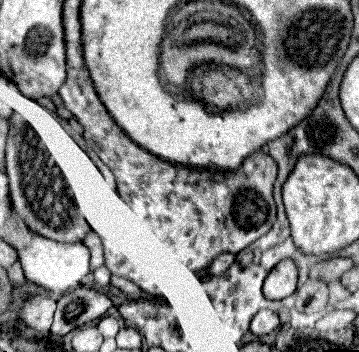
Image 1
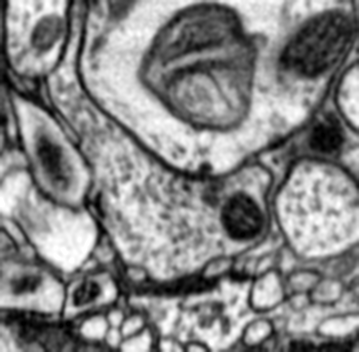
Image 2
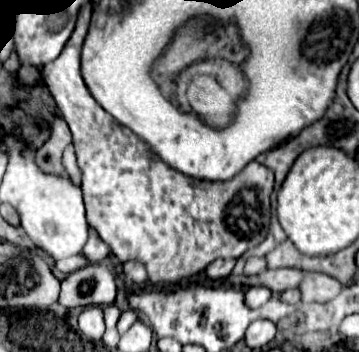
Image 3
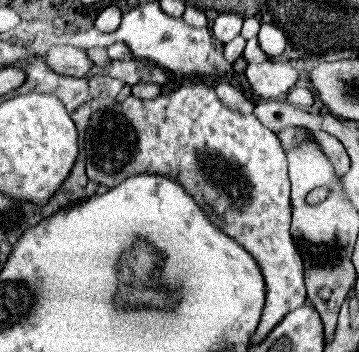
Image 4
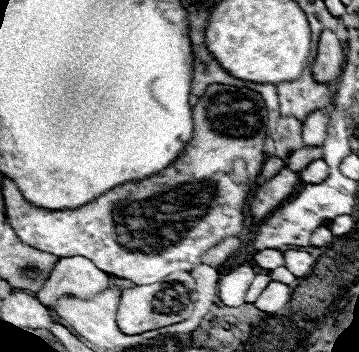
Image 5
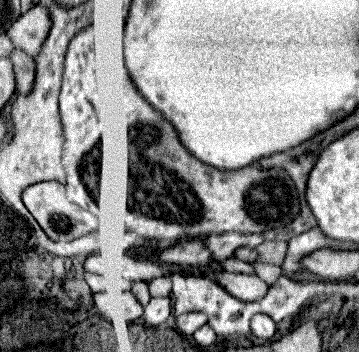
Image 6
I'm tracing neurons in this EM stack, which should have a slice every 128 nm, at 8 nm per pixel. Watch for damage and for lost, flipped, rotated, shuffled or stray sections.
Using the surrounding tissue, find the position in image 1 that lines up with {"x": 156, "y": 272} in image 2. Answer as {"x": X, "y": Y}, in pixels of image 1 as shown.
{"x": 144, "y": 283}

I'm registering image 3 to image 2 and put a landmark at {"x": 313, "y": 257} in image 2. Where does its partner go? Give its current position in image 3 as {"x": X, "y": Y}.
{"x": 312, "y": 255}

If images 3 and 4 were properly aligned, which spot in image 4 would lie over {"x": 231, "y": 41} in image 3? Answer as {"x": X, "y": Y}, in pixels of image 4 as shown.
{"x": 121, "y": 306}

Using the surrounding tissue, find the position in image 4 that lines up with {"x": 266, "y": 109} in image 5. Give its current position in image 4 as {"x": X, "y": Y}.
{"x": 90, "y": 117}

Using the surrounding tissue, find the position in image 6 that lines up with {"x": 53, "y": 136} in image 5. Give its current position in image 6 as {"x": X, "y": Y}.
{"x": 175, "y": 38}

